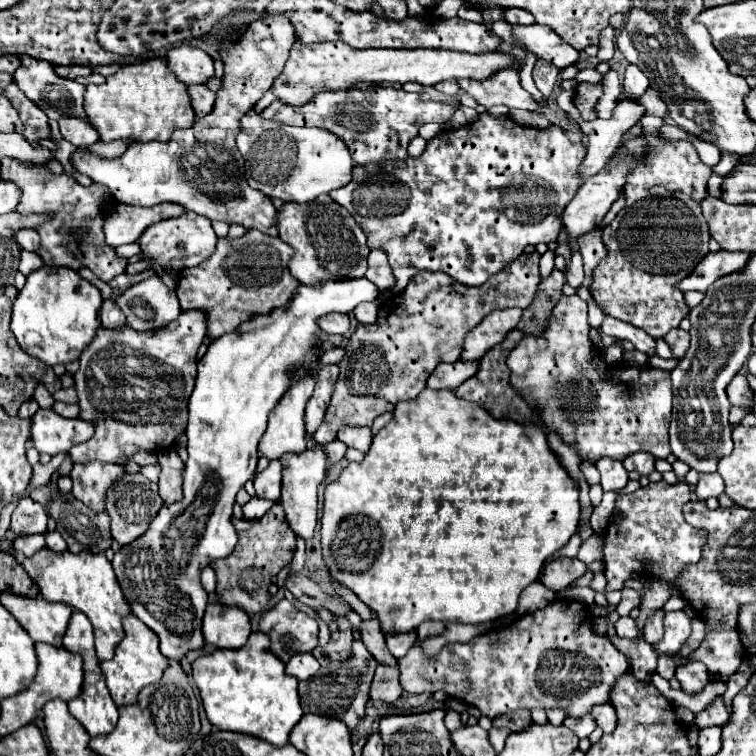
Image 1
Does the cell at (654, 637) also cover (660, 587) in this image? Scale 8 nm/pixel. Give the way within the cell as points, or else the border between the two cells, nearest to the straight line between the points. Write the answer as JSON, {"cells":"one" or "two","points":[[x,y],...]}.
{"cells":"two","points":[[644,639],[644,625],[646,625],[646,621],[648,621],[648,619],[652,617],[652,615],[654,615],[654,613],[658,609],[662,609]]}

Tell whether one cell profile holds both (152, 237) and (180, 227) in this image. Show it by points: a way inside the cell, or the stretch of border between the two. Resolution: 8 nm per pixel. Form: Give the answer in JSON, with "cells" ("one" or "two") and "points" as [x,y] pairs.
{"cells":"one","points":[[163,236],[177,221]]}

